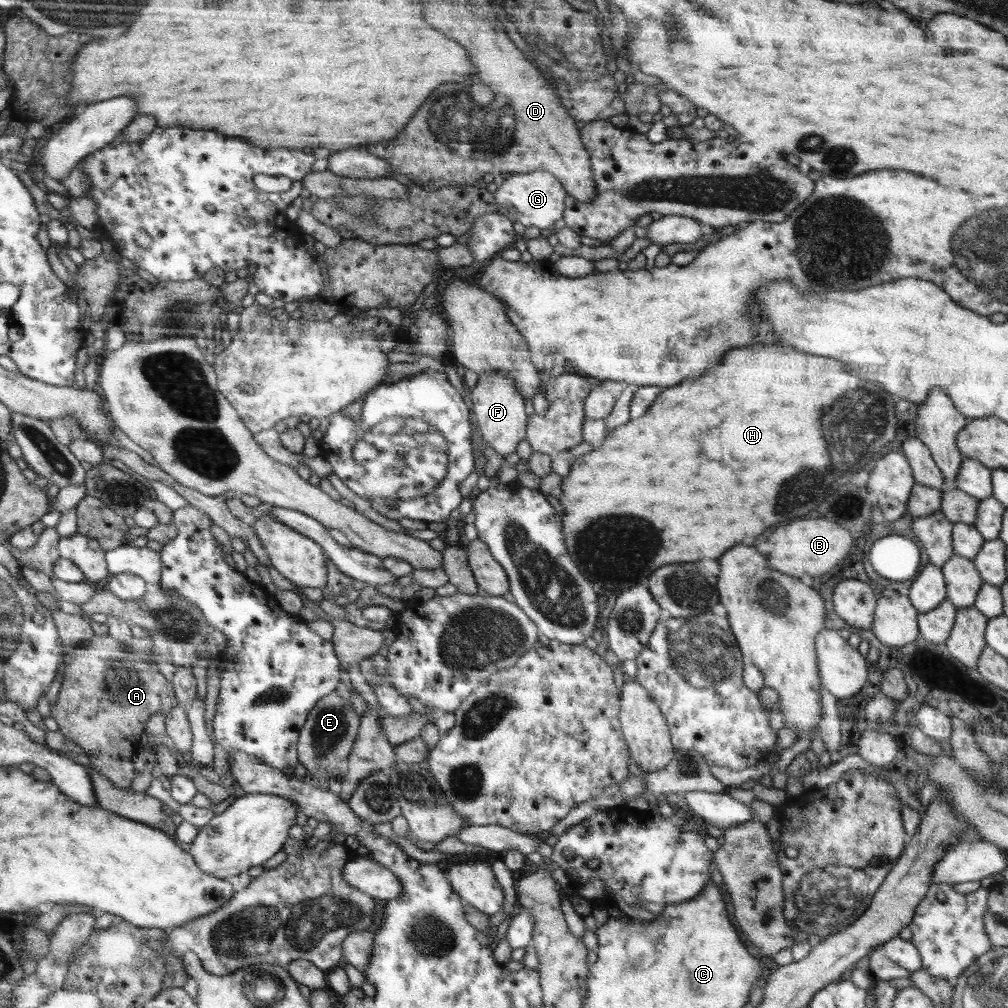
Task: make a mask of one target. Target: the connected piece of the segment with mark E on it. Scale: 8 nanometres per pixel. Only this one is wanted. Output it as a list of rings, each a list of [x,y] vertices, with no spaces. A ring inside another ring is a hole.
[[[331,692],[316,701],[300,729],[300,738],[297,740],[298,760],[308,770],[308,780],[314,786],[328,789],[333,793],[341,791],[340,780],[335,778],[338,777],[340,764],[352,754],[359,730],[360,717],[350,706],[350,700],[342,698],[336,692]]]

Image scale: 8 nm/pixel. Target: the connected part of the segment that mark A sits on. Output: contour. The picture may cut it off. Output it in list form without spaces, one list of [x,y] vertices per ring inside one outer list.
[[[106,636],[89,638],[66,653],[64,676],[56,701],[50,706],[50,716],[58,723],[59,731],[90,756],[89,769],[116,783],[120,788],[130,786],[134,778],[132,760],[120,764],[122,758],[136,754],[138,736],[154,712],[166,714],[176,707],[176,693],[168,679],[158,671],[159,655],[140,659],[127,646]]]

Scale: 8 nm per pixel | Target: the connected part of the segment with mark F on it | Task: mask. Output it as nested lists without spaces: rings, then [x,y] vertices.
[[[482,373],[478,384],[471,390],[475,419],[483,443],[493,448],[503,459],[507,458],[509,454],[516,452],[519,444],[525,440],[528,416],[524,412],[521,392],[518,392],[512,380],[508,380],[506,376],[498,376],[498,373]]]

